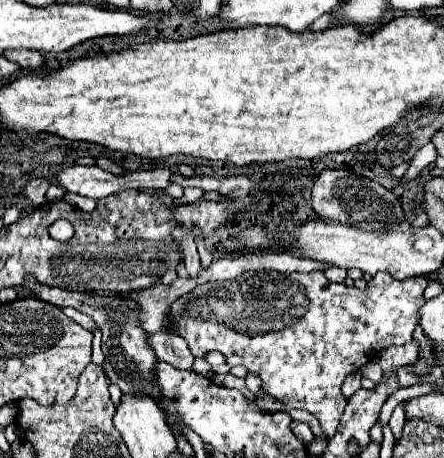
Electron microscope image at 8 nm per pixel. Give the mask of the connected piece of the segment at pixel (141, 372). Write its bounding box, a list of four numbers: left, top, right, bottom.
[23,276,169,418]

